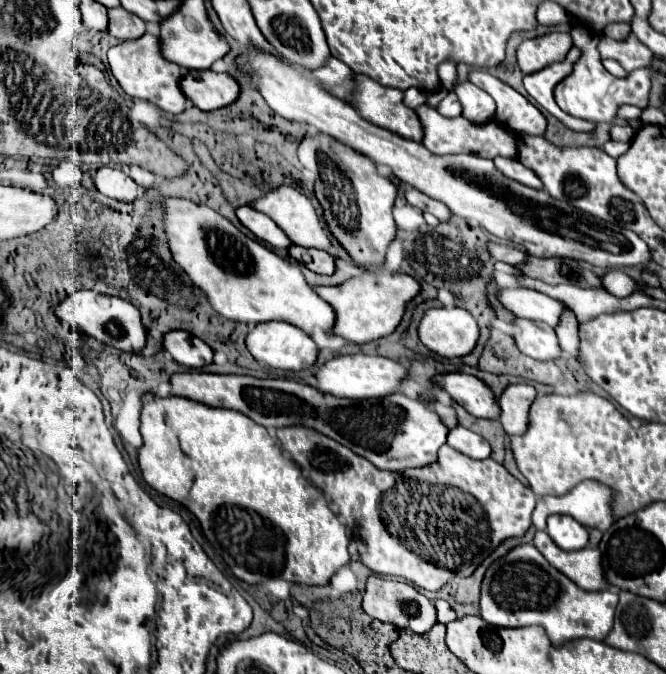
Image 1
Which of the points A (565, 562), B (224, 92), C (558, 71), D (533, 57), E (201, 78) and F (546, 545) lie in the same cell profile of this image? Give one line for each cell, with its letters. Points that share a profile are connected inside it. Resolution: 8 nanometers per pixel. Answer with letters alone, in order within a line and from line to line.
A F
B E
C
D

